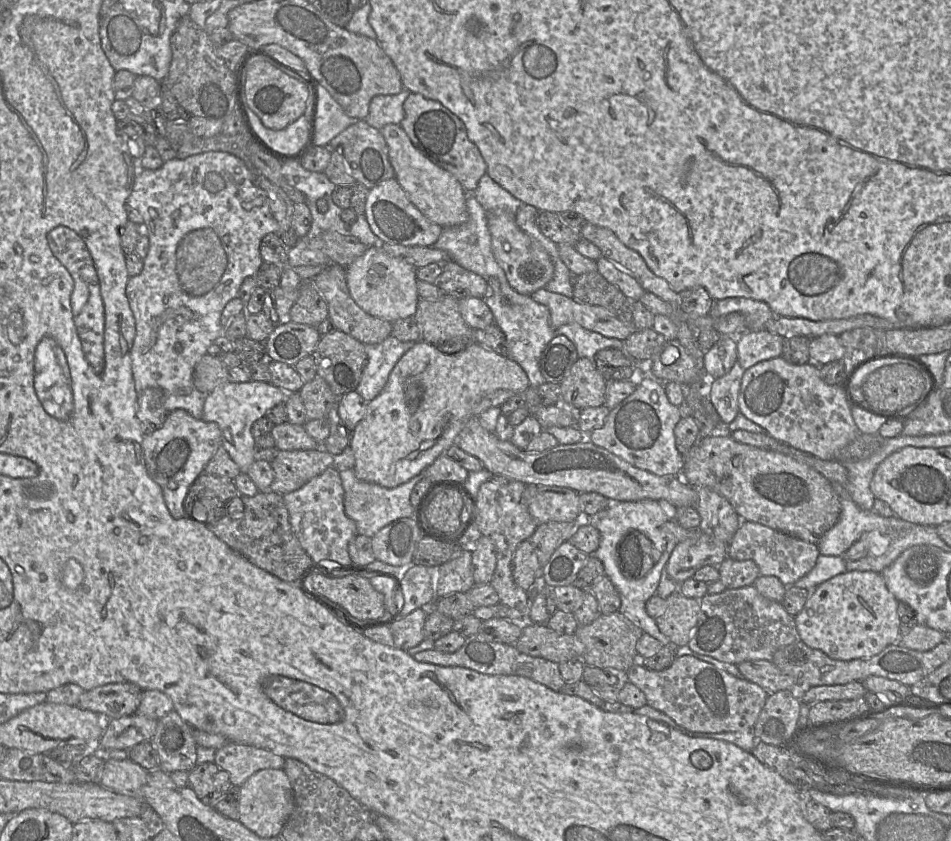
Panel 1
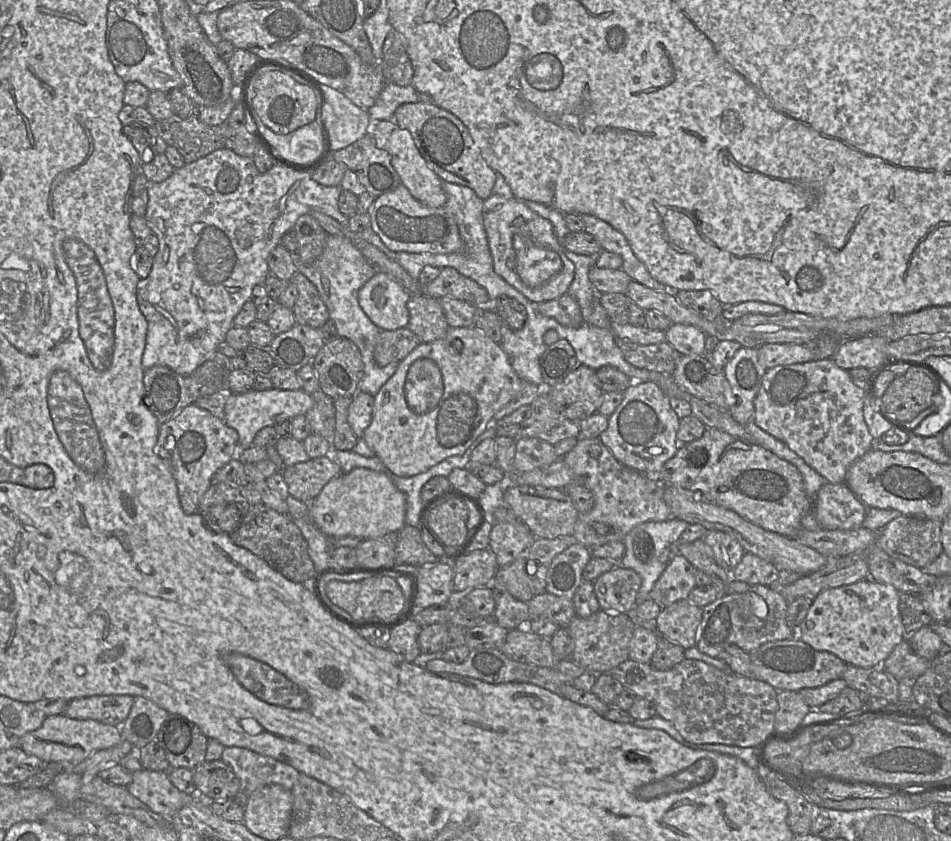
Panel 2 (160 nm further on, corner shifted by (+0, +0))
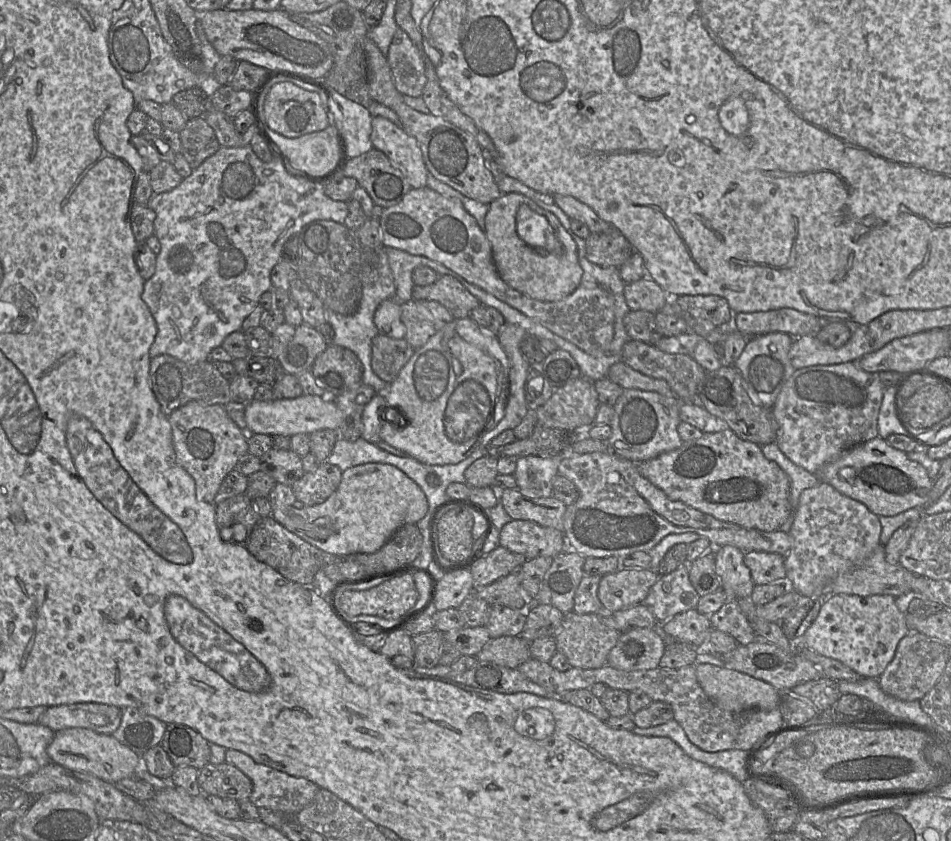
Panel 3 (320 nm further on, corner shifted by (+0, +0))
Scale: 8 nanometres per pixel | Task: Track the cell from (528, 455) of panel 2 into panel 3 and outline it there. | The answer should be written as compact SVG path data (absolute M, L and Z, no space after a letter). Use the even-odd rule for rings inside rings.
M539 456L519 457L513 474L517 488L532 498L552 496L552 478L558 474L558 459Z

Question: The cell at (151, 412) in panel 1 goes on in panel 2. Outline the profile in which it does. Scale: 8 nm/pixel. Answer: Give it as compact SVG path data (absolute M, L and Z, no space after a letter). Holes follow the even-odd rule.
M213 360L204 362L188 375L178 374L165 366L153 366L145 370L143 384L144 403L160 425L178 415L183 408L194 404L198 398L217 392L230 392L228 374Z

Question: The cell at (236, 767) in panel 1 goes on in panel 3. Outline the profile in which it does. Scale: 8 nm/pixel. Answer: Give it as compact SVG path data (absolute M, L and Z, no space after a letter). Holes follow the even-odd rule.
M226 749L225 762L237 767L252 782L253 788L249 800L257 808L267 808L284 815L295 815L310 804L318 790L315 783L300 777L291 776L272 767L255 762L249 755Z

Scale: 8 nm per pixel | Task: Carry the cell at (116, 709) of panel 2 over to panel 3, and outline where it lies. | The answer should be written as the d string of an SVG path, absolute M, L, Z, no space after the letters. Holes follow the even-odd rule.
M77 703L48 707L38 722L54 732L67 728L87 728L112 735L119 727L122 710L101 703Z

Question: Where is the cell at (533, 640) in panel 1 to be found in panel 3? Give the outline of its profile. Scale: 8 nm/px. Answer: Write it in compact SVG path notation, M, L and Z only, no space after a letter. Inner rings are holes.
M522 636L492 638L474 657L507 668L518 668L531 658L530 642Z

